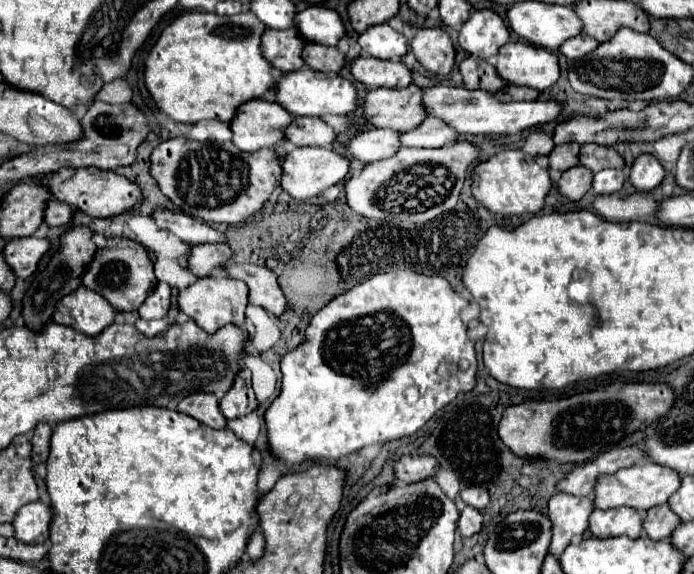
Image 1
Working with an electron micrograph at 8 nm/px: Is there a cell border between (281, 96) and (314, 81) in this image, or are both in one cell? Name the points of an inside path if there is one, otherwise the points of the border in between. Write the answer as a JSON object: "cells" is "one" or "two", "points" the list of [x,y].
{"cells":"one","points":[[299,89]]}

